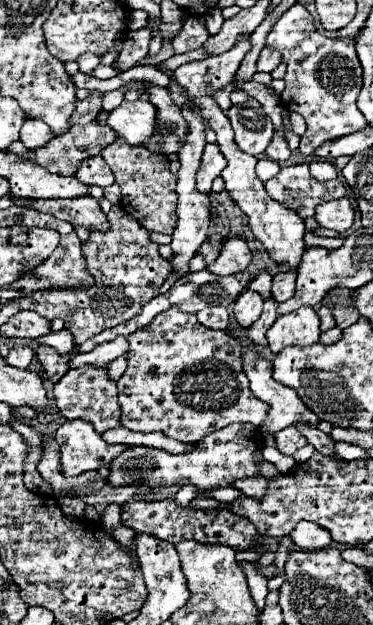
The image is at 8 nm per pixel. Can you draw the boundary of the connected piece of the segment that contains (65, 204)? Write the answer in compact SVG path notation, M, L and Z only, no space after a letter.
M79 196L71 200L35 200L35 210L51 214L59 220L65 220L73 226L85 226L85 228L99 228L101 232L107 232L107 218L101 212L99 204L91 196Z

